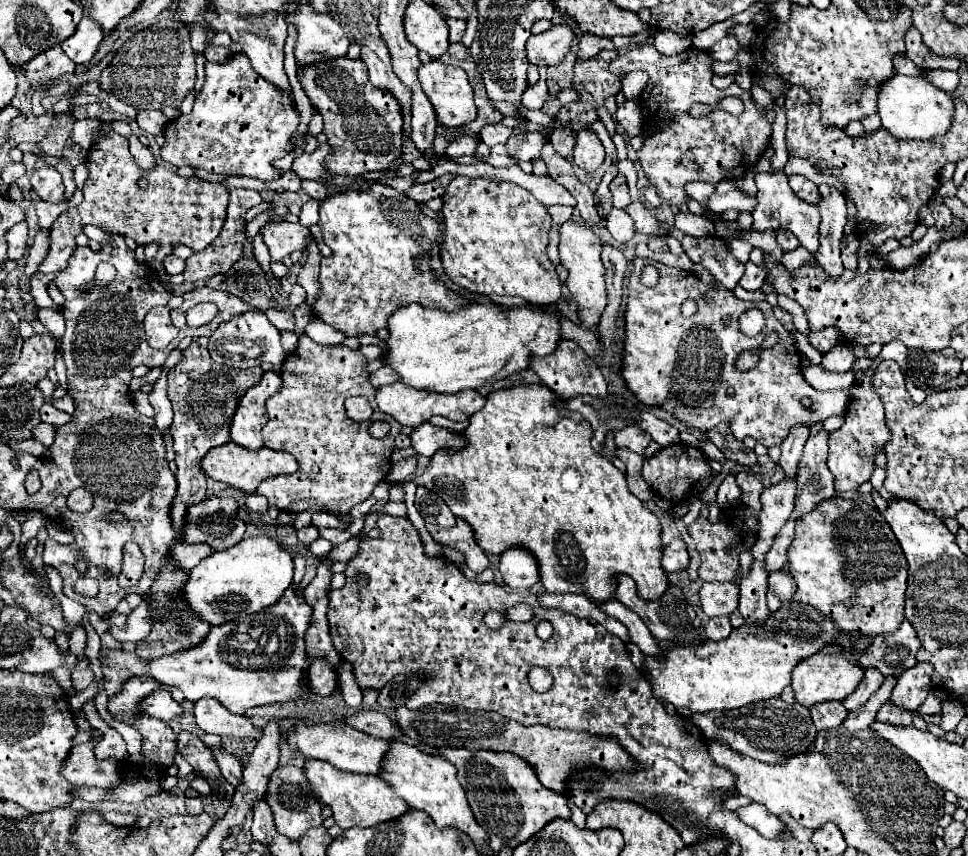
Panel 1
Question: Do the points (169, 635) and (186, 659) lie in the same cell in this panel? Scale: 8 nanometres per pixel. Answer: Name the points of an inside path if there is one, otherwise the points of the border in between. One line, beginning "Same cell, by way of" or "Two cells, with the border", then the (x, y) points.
Two cells, with the border (134, 649), (141, 658), (147, 660), (156, 660), (163, 656), (171, 655), (173, 652), (188, 650), (203, 641), (203, 638), (209, 633), (210, 625)

